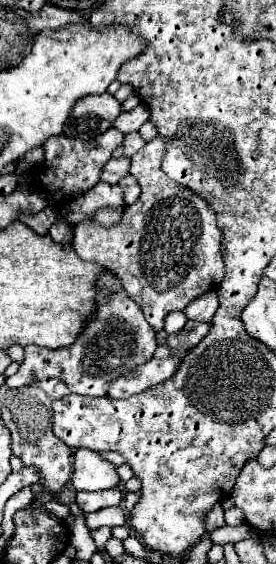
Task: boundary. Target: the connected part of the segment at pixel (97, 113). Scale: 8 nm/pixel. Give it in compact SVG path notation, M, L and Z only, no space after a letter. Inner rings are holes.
M110 93L88 95L76 101L76 105L72 107L72 113L64 123L62 135L86 141L94 139L108 131L120 113L120 101L116 101Z

